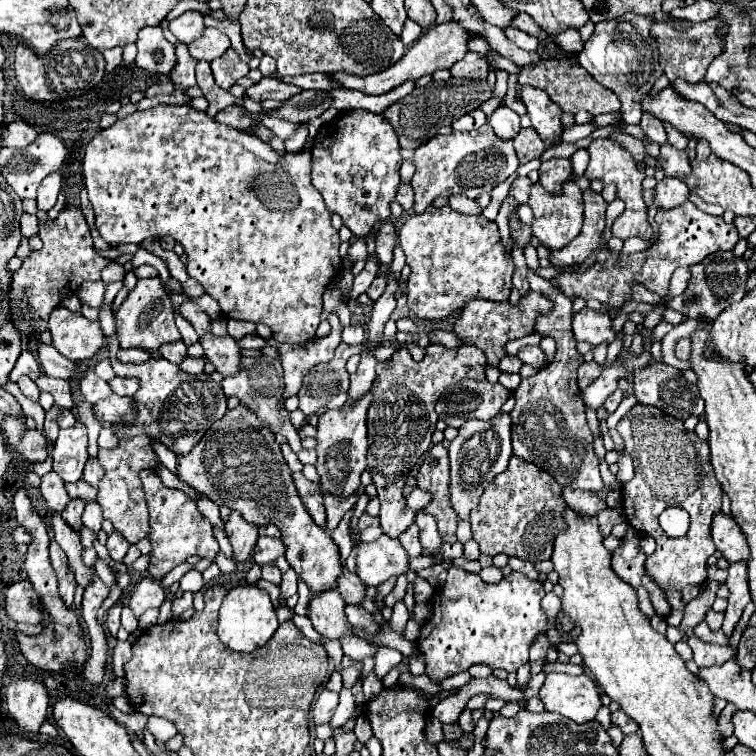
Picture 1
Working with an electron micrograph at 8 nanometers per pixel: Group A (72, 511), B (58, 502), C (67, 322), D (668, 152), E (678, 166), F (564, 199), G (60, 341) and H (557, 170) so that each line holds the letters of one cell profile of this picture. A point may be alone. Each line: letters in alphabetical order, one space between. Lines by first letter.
A
B
C G
D E
F
H

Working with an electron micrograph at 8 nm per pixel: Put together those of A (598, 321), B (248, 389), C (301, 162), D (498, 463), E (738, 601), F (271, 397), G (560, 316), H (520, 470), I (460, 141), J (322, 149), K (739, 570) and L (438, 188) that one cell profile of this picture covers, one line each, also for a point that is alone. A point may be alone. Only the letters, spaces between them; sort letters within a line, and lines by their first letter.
A
B F
C
D
E K
G
H
I L
J

